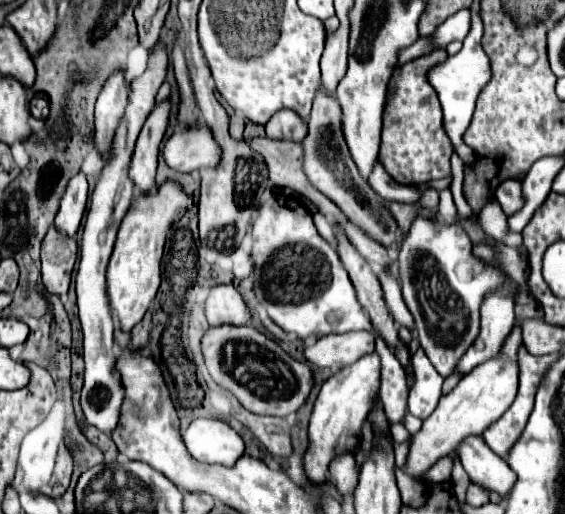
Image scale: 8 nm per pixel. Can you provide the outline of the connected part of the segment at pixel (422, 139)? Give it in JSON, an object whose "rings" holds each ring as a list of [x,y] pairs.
{"rings":[[[434,50],[434,54],[406,62],[398,66],[392,74],[388,92],[392,94],[390,102],[384,108],[384,126],[382,126],[382,144],[380,160],[386,172],[396,178],[396,182],[414,186],[422,178],[446,178],[450,176],[450,154],[452,142],[444,130],[442,108],[438,102],[436,90],[428,82],[428,70],[448,58],[446,50]]]}

